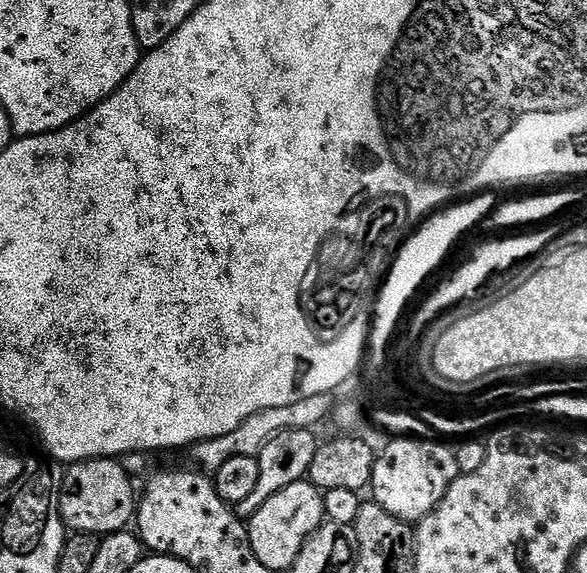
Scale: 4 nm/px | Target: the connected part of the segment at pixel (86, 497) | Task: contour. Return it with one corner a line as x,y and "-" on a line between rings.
113,458
78,460
64,470
65,476
63,472
60,477
59,506
66,529
73,532
108,534
130,527
135,516
135,492
133,496
133,484
121,462

